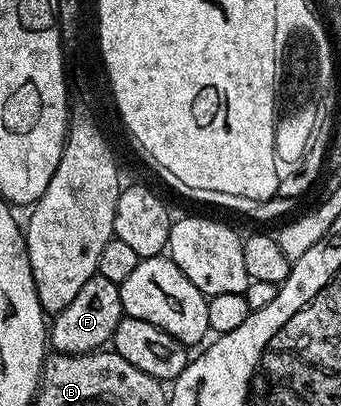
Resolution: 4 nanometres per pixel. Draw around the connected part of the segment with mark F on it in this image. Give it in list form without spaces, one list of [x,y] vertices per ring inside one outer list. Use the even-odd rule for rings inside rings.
[[[98,274],[91,276],[82,285],[82,290],[78,290],[74,302],[70,302],[66,310],[58,313],[60,324],[51,325],[51,351],[64,352],[68,356],[83,356],[86,352],[103,349],[111,341],[114,330],[118,330],[118,322],[124,316],[119,284],[110,282],[110,278],[102,278]]]

